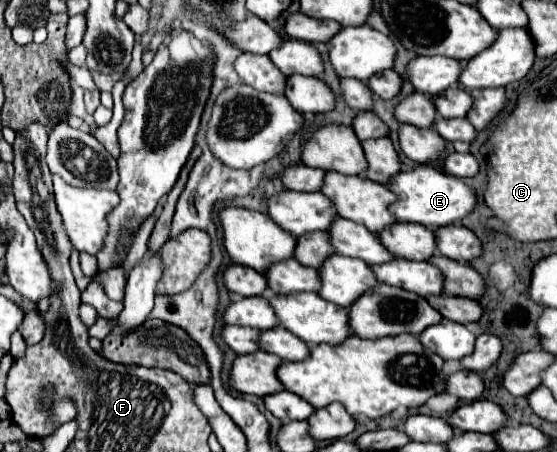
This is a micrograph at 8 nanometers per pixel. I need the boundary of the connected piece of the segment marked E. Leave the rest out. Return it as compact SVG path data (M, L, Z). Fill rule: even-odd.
M419 165L413 171L401 171L387 187L397 193L397 201L391 205L391 213L397 217L397 221L419 223L433 227L433 231L463 221L477 205L475 189L467 187L459 177L443 173L431 165Z

